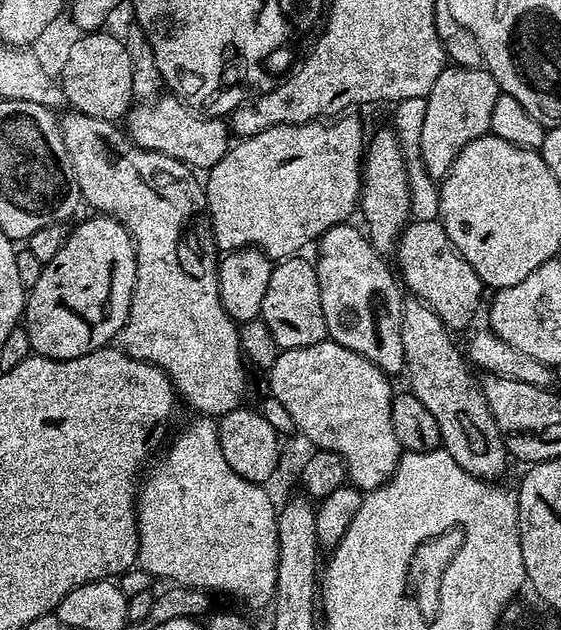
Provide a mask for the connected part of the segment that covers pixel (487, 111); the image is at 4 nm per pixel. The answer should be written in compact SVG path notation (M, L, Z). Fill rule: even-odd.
M453 64L443 67L427 94L423 131L420 134L422 163L431 178L444 178L460 151L472 140L489 133L493 105L499 94L501 90L495 77L485 67Z

